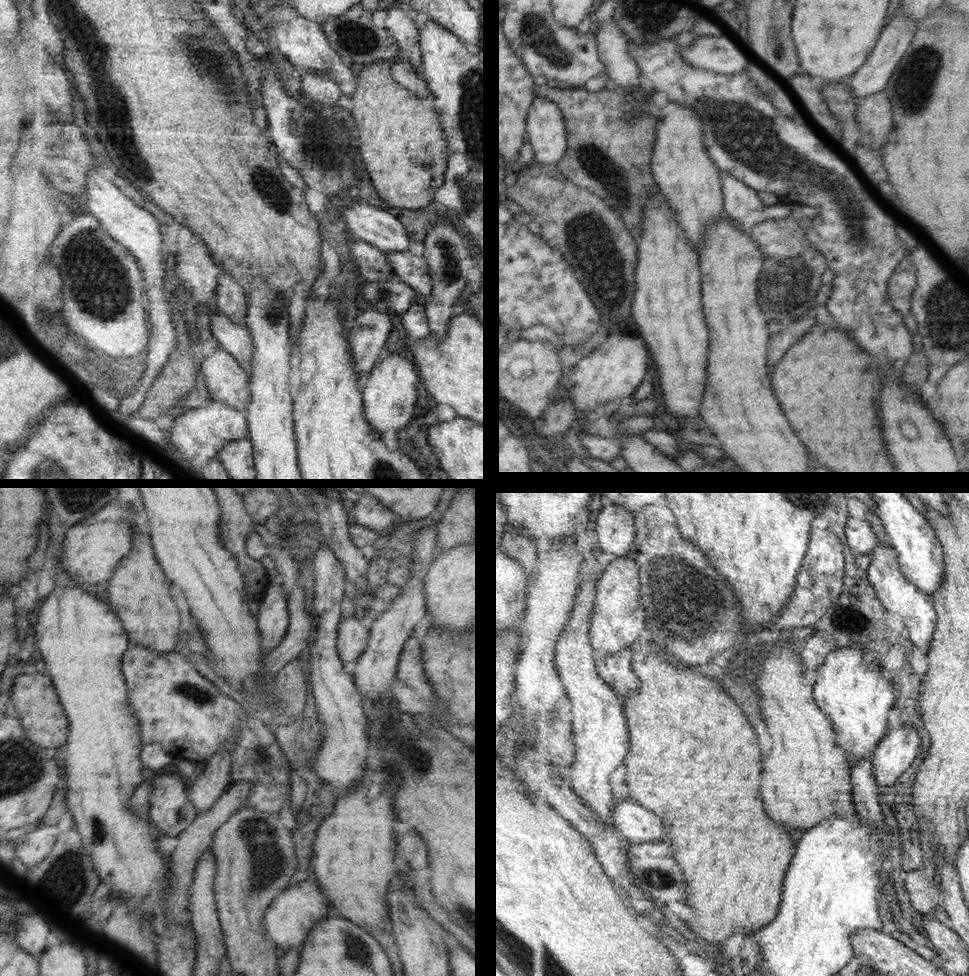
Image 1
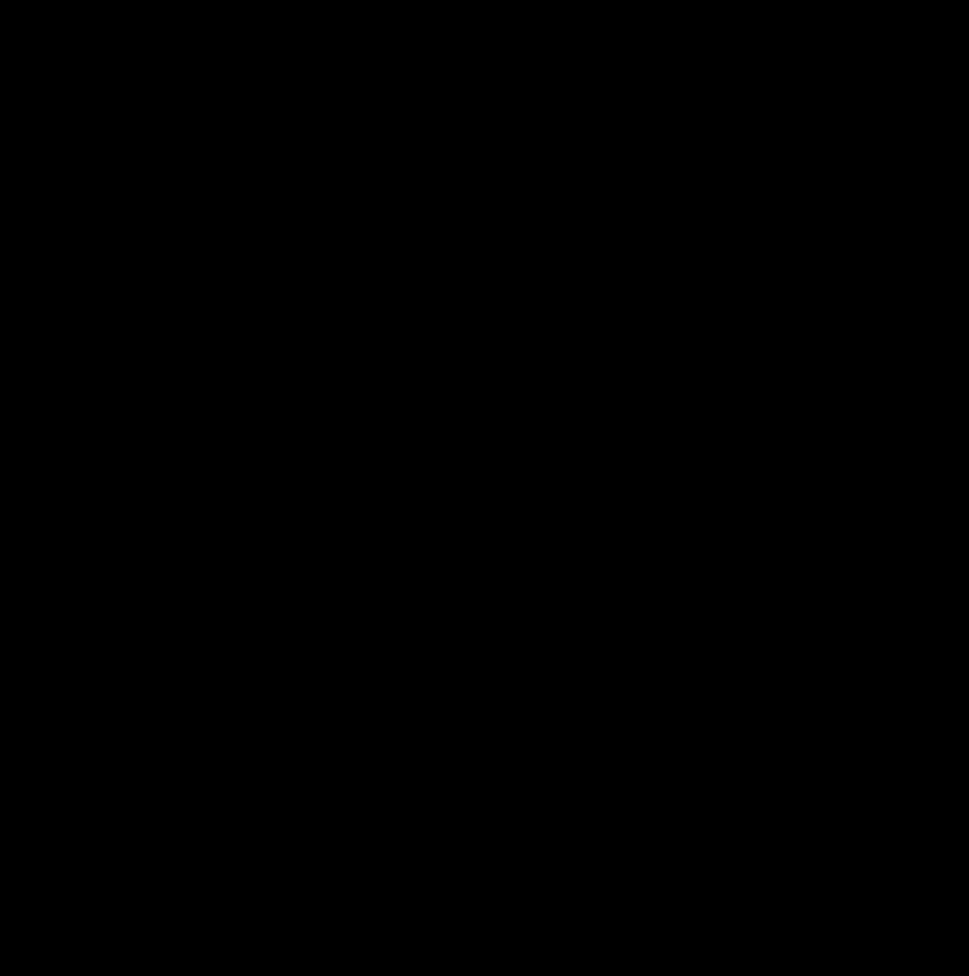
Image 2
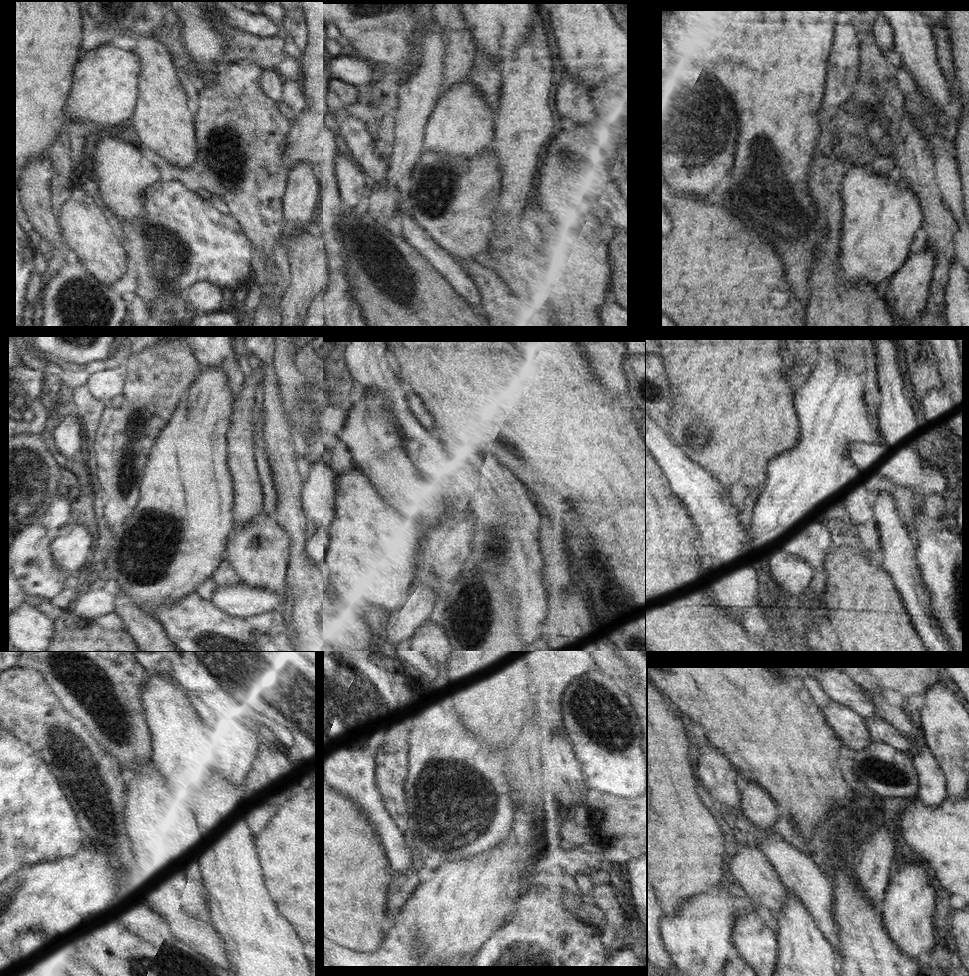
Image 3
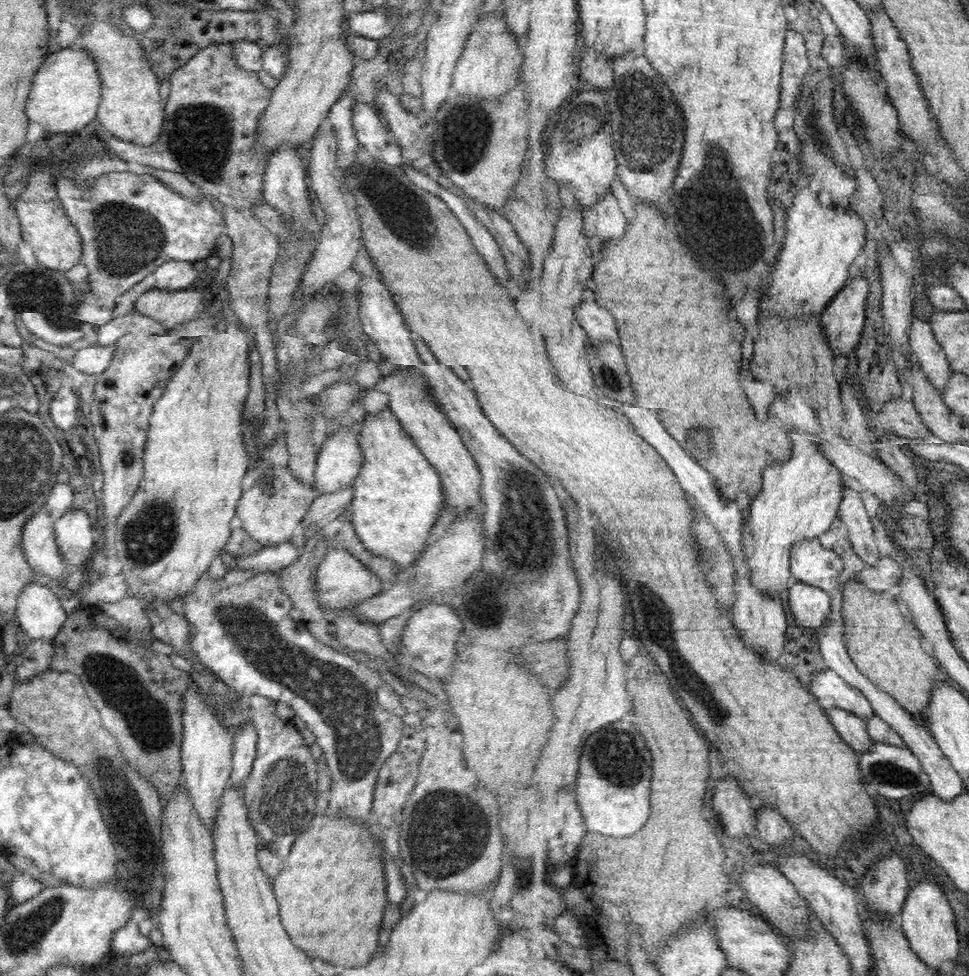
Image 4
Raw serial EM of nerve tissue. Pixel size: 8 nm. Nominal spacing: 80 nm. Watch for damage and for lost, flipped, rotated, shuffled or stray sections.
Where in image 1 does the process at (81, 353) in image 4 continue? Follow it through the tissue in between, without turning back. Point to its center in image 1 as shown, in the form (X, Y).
(32, 847)

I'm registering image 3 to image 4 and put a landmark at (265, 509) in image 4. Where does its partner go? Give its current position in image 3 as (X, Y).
(254, 547)

